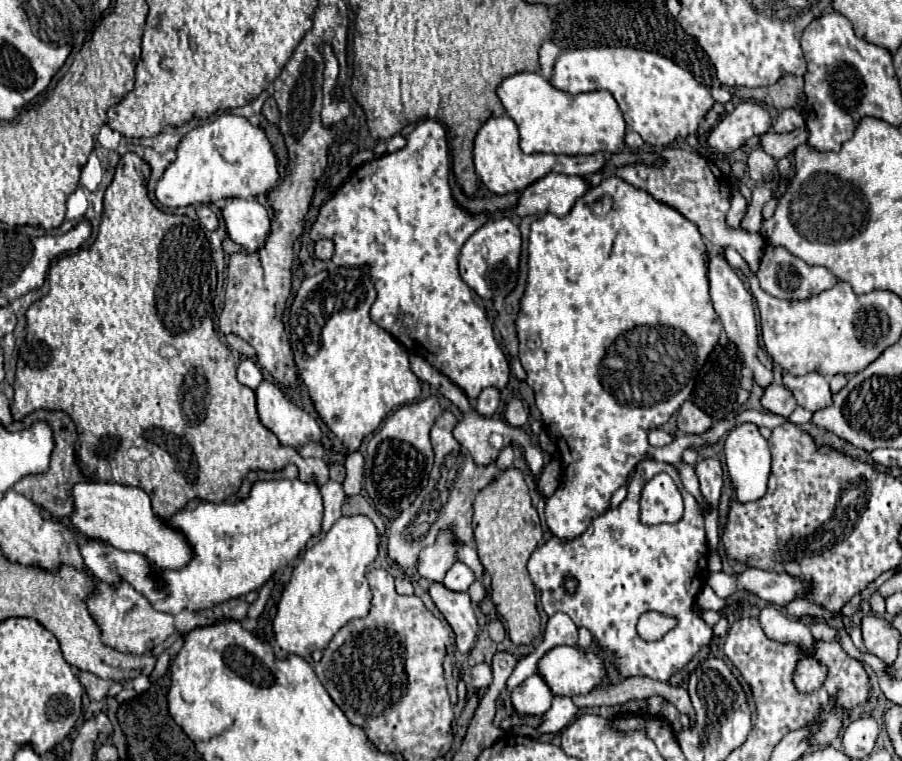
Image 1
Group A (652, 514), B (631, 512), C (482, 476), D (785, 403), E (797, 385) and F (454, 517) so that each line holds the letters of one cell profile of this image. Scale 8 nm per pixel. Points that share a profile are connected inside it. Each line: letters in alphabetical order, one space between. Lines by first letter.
A
B
C F
D
E

